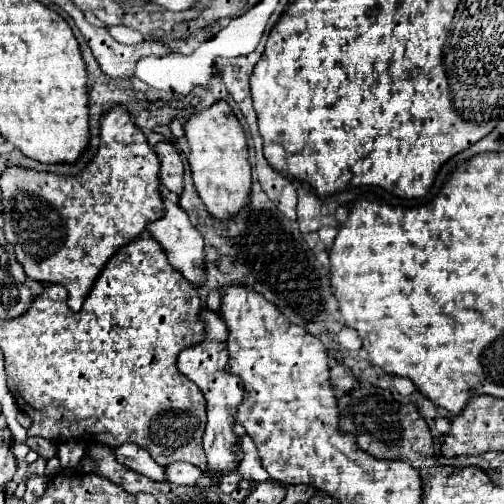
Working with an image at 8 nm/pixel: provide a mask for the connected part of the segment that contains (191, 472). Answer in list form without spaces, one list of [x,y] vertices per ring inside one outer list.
[[[174,462],[174,464],[168,464],[166,466],[166,474],[168,474],[168,480],[172,484],[194,486],[200,480],[202,470],[198,466],[188,464],[188,462]]]

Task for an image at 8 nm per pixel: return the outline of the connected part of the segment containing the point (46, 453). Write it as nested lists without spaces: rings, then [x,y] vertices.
[[[28,438],[26,444],[28,444],[32,450],[36,450],[42,458],[46,458],[46,460],[50,460],[50,458],[54,458],[54,456],[58,454],[56,442],[50,442],[50,440],[46,440],[46,438]]]

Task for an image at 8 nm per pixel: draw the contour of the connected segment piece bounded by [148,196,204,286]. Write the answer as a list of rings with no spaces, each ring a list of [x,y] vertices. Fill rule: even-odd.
[[[162,196],[162,204],[164,204],[164,216],[160,220],[154,220],[148,224],[148,232],[154,240],[160,242],[160,246],[166,250],[168,254],[168,262],[180,270],[184,274],[184,278],[188,282],[192,282],[194,286],[204,282],[204,258],[202,258],[202,236],[194,230],[194,226],[190,224],[190,218],[188,214],[178,206],[174,204],[168,196]]]

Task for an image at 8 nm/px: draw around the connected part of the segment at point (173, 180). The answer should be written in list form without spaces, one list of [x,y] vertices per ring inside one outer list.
[[[160,140],[154,146],[158,158],[160,158],[160,182],[170,190],[180,194],[182,192],[182,174],[184,174],[184,166],[182,166],[182,158],[176,152],[174,144],[168,140]]]

